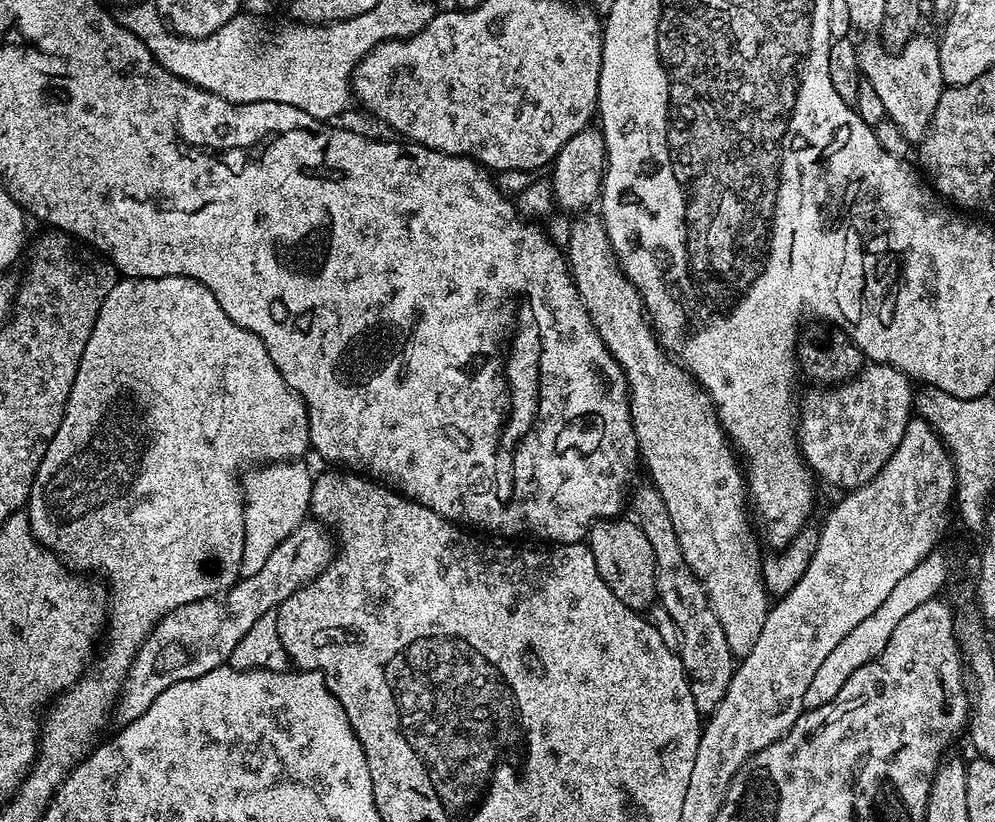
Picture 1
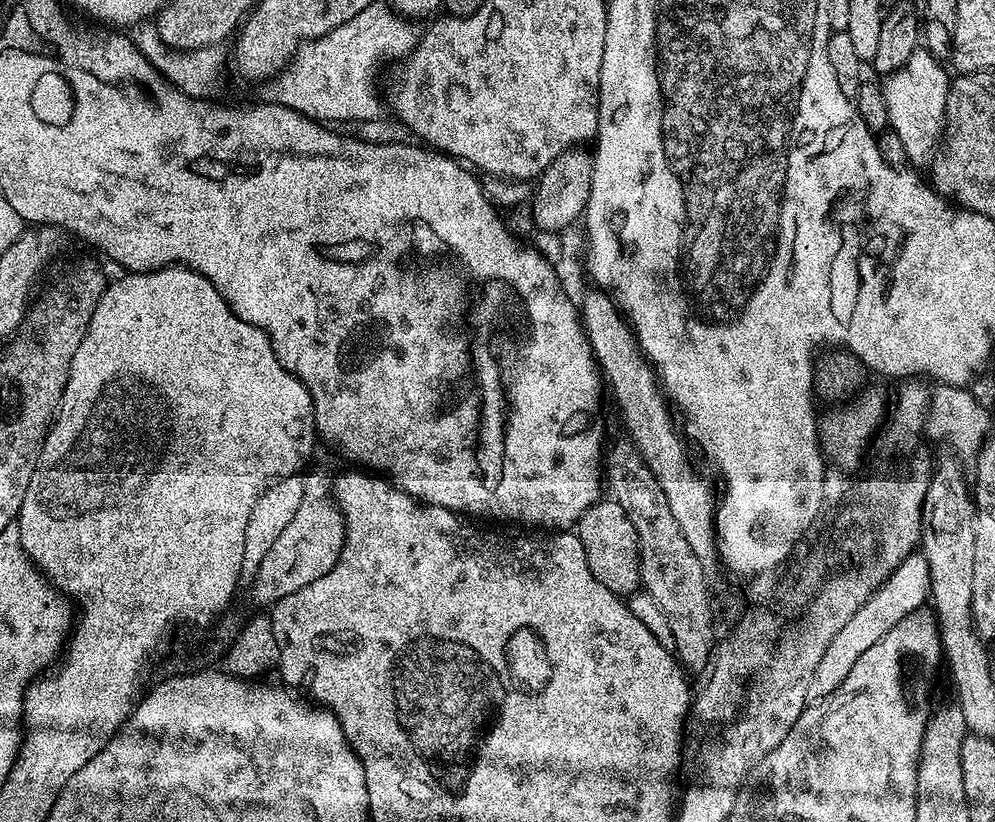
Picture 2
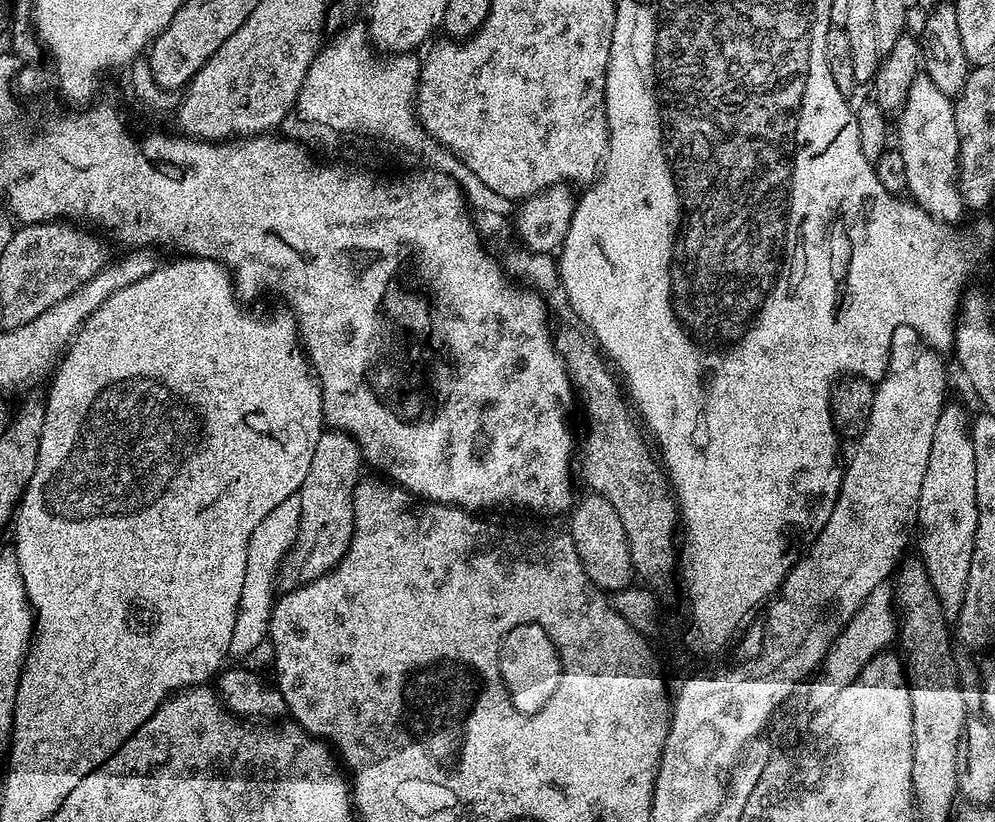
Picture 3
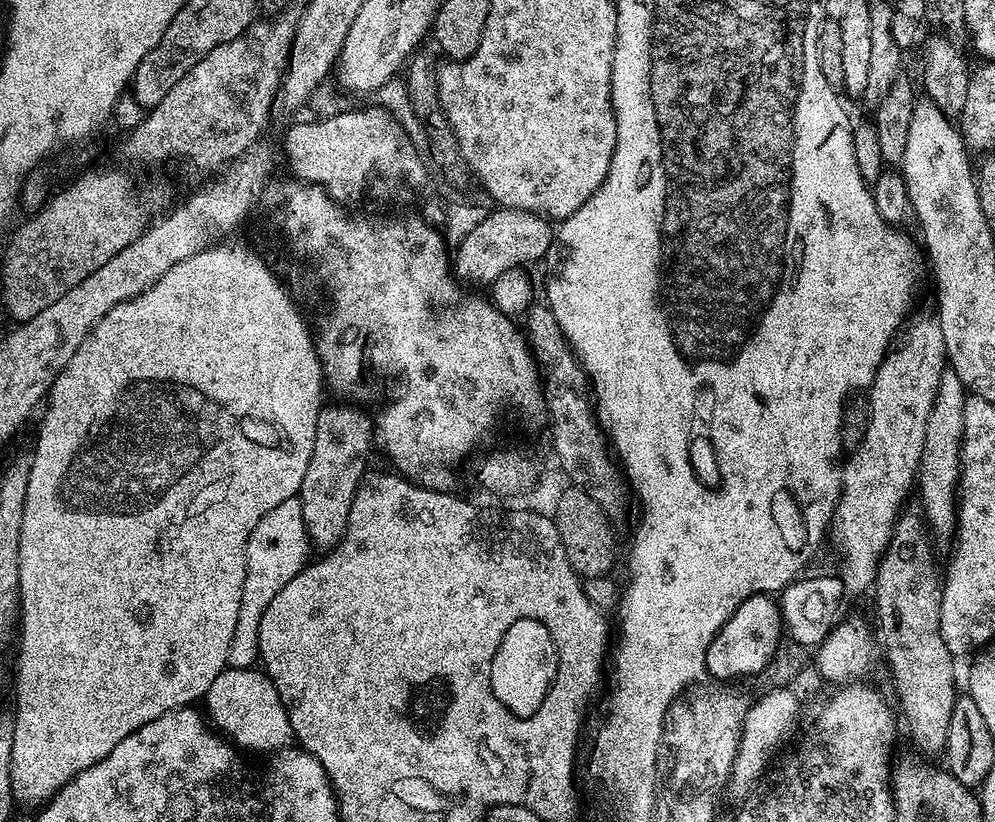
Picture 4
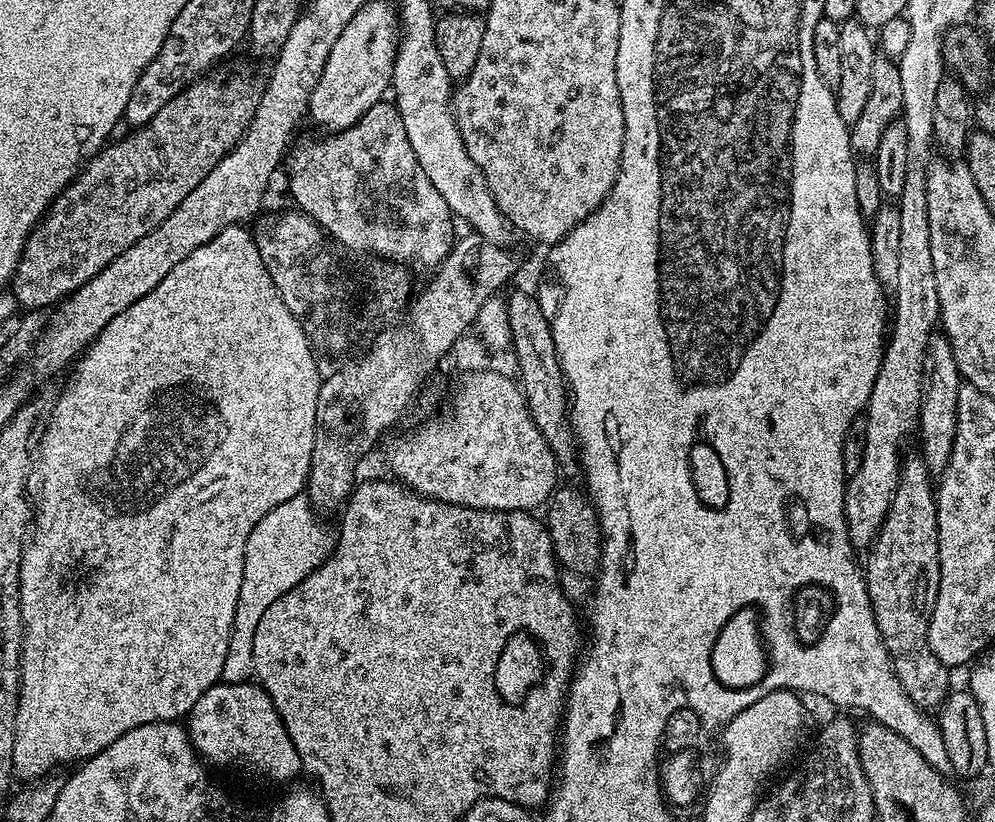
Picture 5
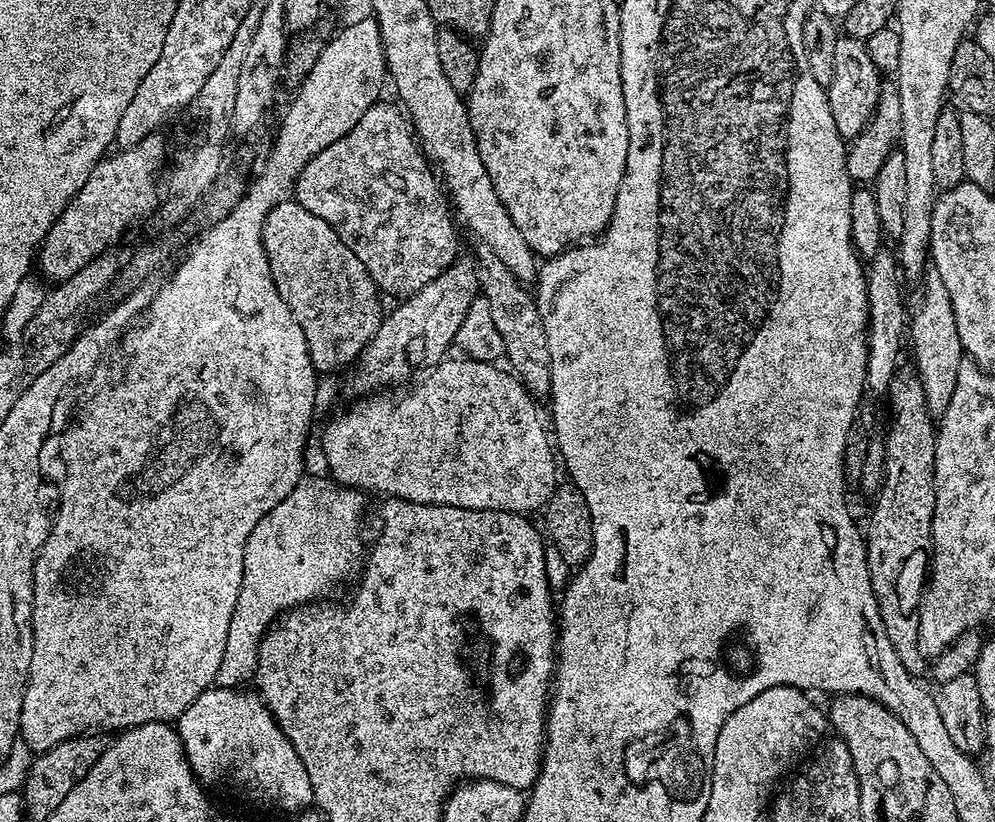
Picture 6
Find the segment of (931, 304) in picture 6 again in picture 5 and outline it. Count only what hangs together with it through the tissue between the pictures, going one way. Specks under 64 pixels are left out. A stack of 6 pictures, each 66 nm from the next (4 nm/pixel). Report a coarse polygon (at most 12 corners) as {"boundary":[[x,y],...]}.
{"boundary":[[947,337],[926,353],[921,458],[943,472],[956,437],[962,377]]}

